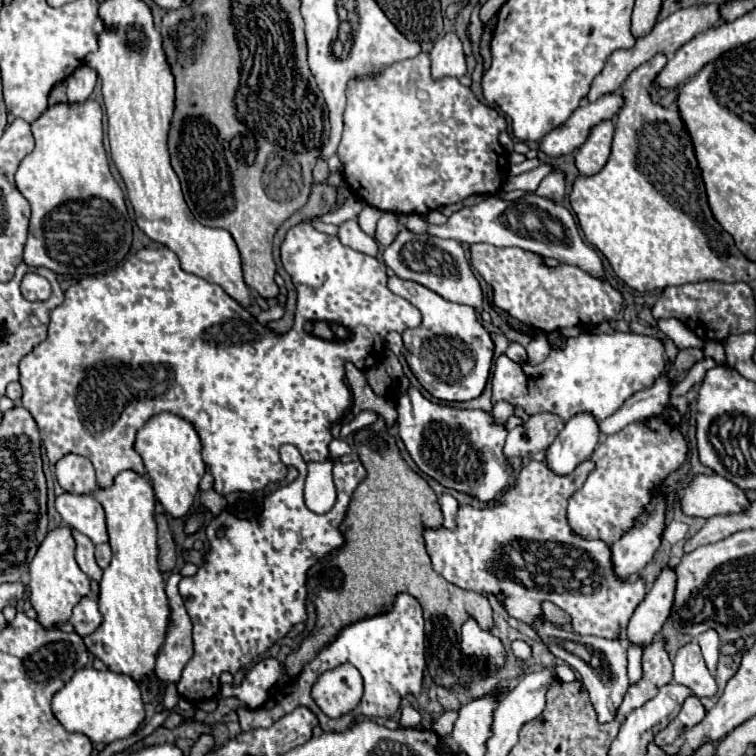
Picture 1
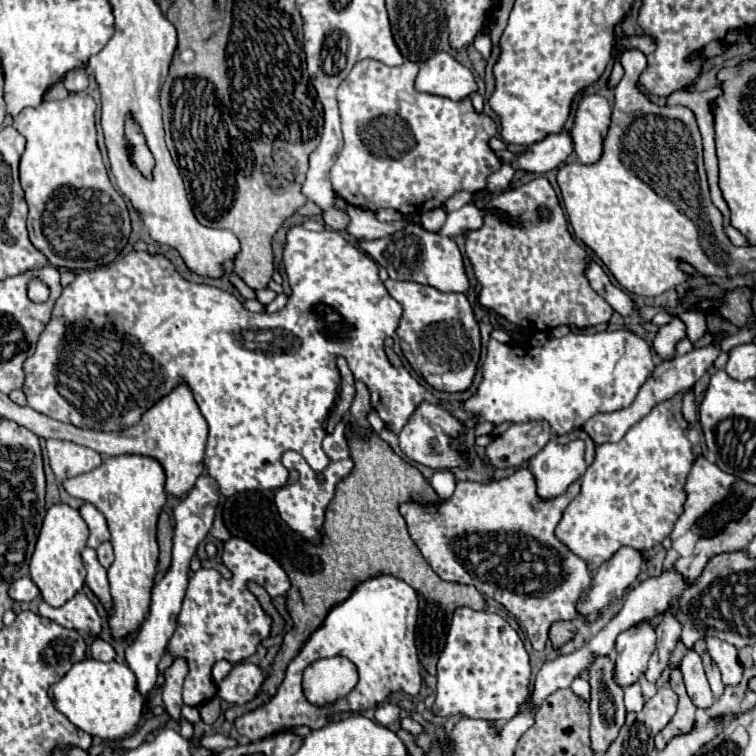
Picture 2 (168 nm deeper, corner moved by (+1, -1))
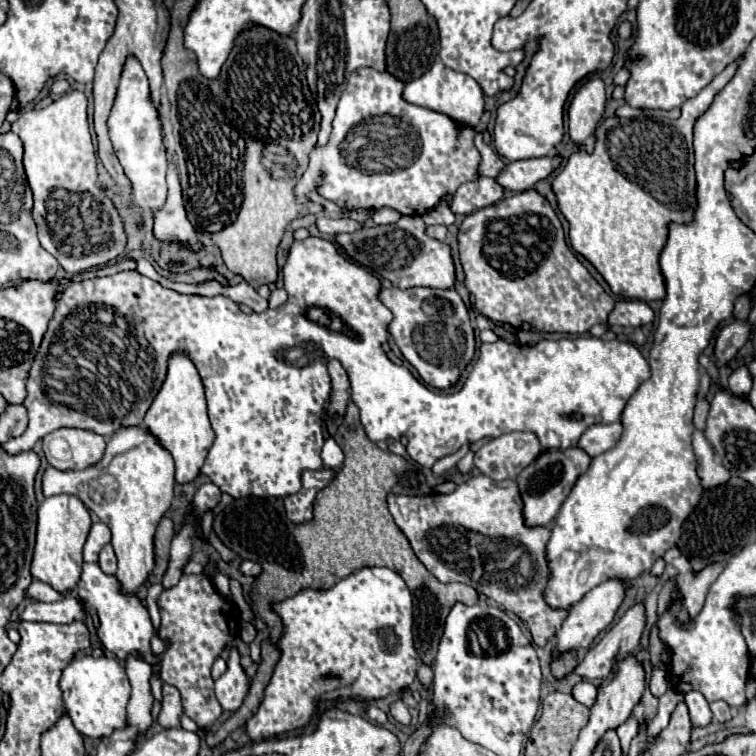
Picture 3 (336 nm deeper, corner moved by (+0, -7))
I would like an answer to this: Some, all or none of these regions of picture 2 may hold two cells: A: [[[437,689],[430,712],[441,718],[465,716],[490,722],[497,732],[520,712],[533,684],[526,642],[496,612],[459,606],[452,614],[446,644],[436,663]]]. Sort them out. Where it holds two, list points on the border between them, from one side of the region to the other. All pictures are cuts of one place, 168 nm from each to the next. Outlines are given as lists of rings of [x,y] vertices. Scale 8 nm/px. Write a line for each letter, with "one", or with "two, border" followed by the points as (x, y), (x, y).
A: one

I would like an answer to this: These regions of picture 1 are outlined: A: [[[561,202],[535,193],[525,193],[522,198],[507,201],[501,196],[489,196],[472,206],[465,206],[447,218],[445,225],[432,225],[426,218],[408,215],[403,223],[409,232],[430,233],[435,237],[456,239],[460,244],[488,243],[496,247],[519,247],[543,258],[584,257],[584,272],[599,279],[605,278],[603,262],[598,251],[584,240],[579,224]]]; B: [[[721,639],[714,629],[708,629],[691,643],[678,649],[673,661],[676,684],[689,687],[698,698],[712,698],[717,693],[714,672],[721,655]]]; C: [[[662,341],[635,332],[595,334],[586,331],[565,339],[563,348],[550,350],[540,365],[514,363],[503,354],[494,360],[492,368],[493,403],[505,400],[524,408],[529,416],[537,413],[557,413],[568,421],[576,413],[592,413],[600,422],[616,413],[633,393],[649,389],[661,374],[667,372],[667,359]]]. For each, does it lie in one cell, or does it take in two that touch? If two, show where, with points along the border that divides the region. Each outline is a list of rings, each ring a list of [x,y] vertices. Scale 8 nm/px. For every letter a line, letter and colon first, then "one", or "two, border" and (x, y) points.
A: one
B: two, border (696, 639), (704, 662), (713, 673)
C: one

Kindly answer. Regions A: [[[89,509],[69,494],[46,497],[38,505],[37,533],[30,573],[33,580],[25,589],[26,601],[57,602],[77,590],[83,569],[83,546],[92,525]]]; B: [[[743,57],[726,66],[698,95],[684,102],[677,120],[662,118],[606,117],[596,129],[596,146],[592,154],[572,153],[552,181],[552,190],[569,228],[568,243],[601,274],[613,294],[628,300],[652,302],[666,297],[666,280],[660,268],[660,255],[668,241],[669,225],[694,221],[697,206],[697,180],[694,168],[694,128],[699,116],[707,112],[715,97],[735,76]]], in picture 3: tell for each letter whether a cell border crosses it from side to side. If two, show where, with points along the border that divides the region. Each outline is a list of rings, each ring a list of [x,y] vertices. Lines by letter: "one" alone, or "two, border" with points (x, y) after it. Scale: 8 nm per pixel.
A: two, border (33, 579), (39, 579), (48, 583), (63, 595)
B: one

